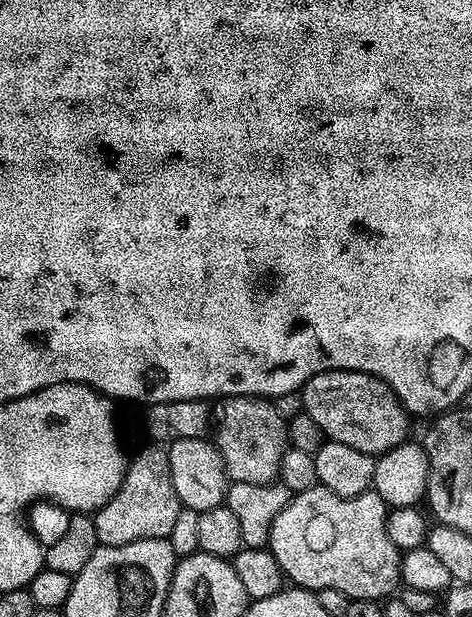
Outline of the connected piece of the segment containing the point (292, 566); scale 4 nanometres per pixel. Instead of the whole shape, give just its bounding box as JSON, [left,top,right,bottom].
[267,485,402,601]

